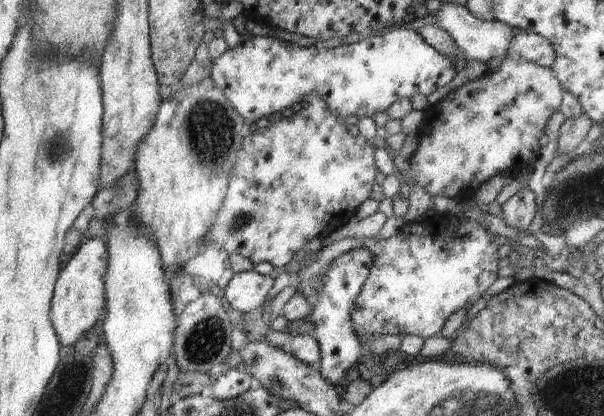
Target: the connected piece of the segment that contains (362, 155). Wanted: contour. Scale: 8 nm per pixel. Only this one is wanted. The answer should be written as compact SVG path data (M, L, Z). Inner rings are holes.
M314 94L304 100L302 110L288 113L270 128L248 133L225 207L218 222L210 230L210 243L228 248L230 254L242 254L256 264L270 262L285 268L294 255L301 255L314 238L332 234L334 230L355 219L356 208L370 198L376 176L376 148L365 136L350 134L345 118L339 117L324 98Z

